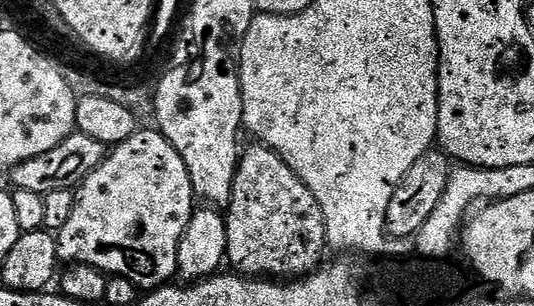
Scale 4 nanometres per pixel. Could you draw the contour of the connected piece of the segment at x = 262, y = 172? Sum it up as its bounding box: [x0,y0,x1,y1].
[225,142,328,278]

